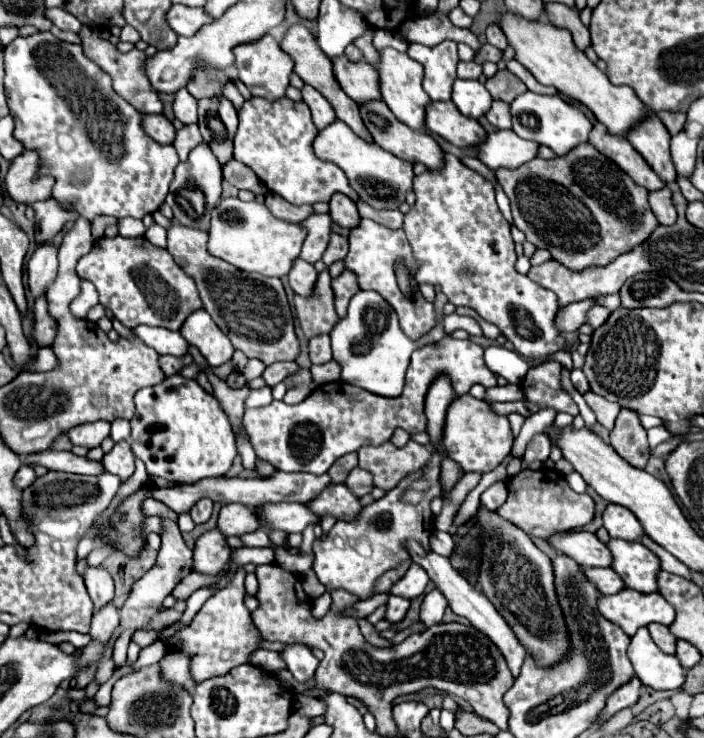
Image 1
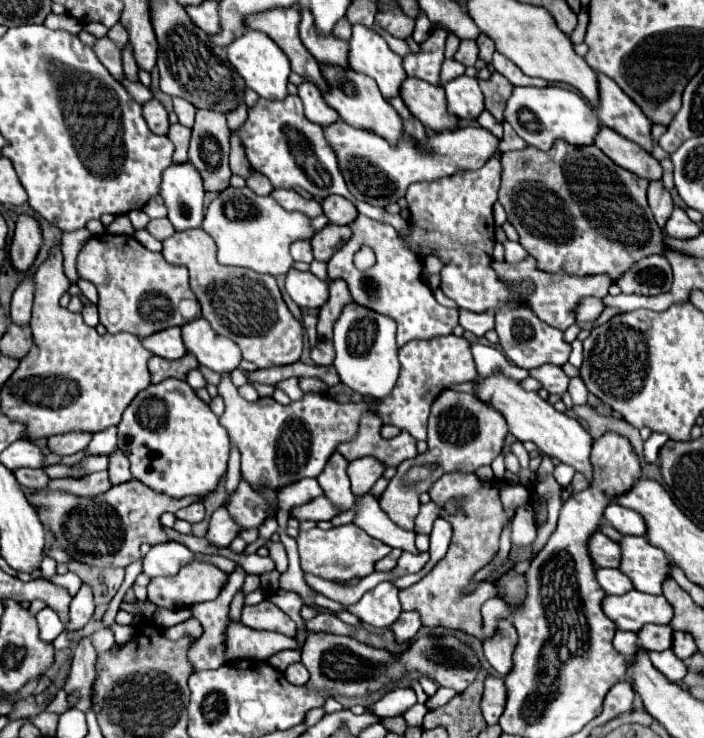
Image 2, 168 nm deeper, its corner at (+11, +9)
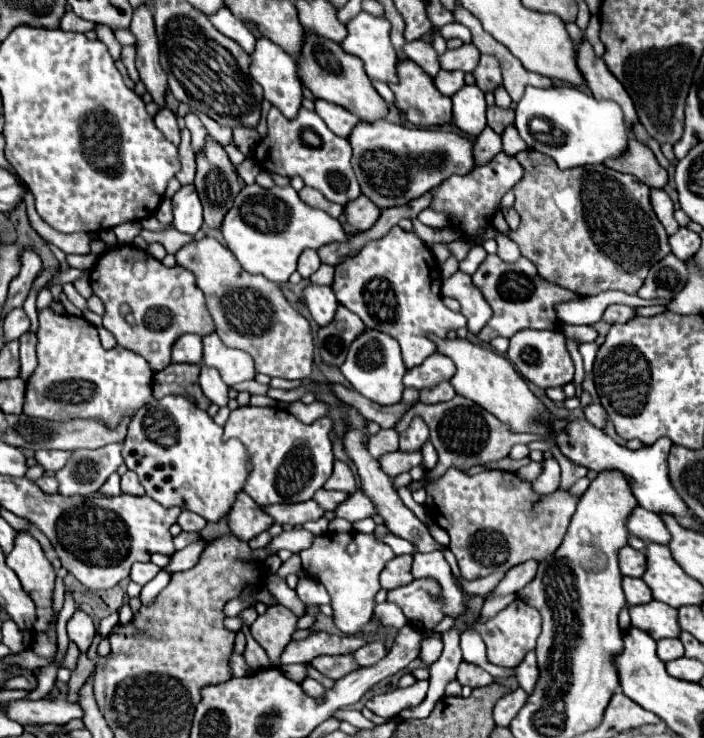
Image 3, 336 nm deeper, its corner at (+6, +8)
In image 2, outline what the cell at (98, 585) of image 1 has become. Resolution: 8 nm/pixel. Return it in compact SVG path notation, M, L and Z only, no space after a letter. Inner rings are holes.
M82 583L80 591L74 595L70 603L70 625L66 631L76 631L82 629L94 613L94 597L92 597L92 587L88 583Z

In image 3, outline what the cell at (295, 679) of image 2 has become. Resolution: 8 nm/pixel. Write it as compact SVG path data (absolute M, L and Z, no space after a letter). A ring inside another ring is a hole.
M307 678L307 680L305 680L301 686L303 686L303 690L305 690L305 692L307 692L311 698L315 698L317 702L321 702L321 700L325 698L325 688L323 688L323 686L321 686L317 680Z

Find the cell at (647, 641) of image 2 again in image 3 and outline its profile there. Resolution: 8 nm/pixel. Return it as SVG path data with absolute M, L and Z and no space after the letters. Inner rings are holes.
M659 640L657 642L657 656L663 660L663 662L671 662L671 660L677 660L677 658L683 658L685 650L683 650L683 644L681 640Z

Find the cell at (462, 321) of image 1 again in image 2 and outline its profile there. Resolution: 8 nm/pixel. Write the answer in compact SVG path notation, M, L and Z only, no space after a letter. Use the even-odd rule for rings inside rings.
M358 215L350 225L352 237L332 255L328 261L328 277L336 279L342 277L348 283L352 299L364 307L372 307L374 311L392 317L398 323L398 345L412 339L432 339L436 335L448 335L458 325L458 309L442 307L428 285L422 281L422 261L420 257L412 255L404 243L400 243L398 233L392 225L374 221L366 215ZM366 245L376 253L376 265L360 271L354 267L352 259L356 251Z

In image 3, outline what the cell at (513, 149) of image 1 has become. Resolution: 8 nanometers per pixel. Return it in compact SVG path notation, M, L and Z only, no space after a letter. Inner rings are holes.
M377 120L373 124L357 124L357 128L349 136L349 142L353 146L353 168L357 172L361 192L379 208L407 204L417 196L423 196L431 188L439 186L449 176L465 174L473 168L471 142L453 132L405 128L401 124ZM437 154L441 160L439 168Z

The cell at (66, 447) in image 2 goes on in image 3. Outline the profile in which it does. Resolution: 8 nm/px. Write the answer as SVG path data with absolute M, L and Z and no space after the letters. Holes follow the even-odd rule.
M37 450L35 460L45 472L57 472L65 466L69 460L71 452L61 452L61 450Z

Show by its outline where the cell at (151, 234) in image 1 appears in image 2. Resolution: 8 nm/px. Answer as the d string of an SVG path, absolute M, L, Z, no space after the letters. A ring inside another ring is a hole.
M138 229L138 231L134 233L134 237L136 237L144 247L148 247L150 251L160 251L160 249L162 249L162 243L160 243L148 229Z

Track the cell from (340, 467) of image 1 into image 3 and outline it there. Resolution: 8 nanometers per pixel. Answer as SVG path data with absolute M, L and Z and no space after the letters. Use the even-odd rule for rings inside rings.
M335 462L333 468L333 476L325 482L325 490L343 490L343 492L355 492L355 478L353 472L349 470L349 466L345 462Z

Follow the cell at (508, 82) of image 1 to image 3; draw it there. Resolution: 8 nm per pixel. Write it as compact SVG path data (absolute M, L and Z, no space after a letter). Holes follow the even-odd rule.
M497 106L487 108L487 126L493 128L499 136L503 134L505 126L513 124L513 120L515 120L515 112L513 110L501 110Z

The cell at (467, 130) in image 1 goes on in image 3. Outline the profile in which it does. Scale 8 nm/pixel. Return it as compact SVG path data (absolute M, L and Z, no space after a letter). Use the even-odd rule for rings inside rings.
M401 60L397 64L397 76L399 76L399 82L397 84L391 84L389 88L393 90L395 94L395 106L401 114L405 114L405 120L411 122L413 126L419 126L419 128L429 128L429 126L443 126L443 124L449 124L451 118L453 118L453 112L451 112L451 98L443 96L433 80L429 78L429 74L423 72L421 66L417 66L413 60Z

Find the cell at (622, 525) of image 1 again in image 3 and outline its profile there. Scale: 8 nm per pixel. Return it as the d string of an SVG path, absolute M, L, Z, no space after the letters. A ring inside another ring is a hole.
M641 506L633 510L633 514L627 520L627 528L633 536L645 540L645 542L657 542L657 544L669 544L671 534L663 522L663 518L655 512L649 512Z

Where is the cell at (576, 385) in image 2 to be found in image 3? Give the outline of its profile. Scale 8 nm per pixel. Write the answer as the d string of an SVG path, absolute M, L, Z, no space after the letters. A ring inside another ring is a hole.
M589 404L583 408L587 422L591 422L595 428L603 430L607 426L607 418L605 418L605 410L601 408L601 404Z

